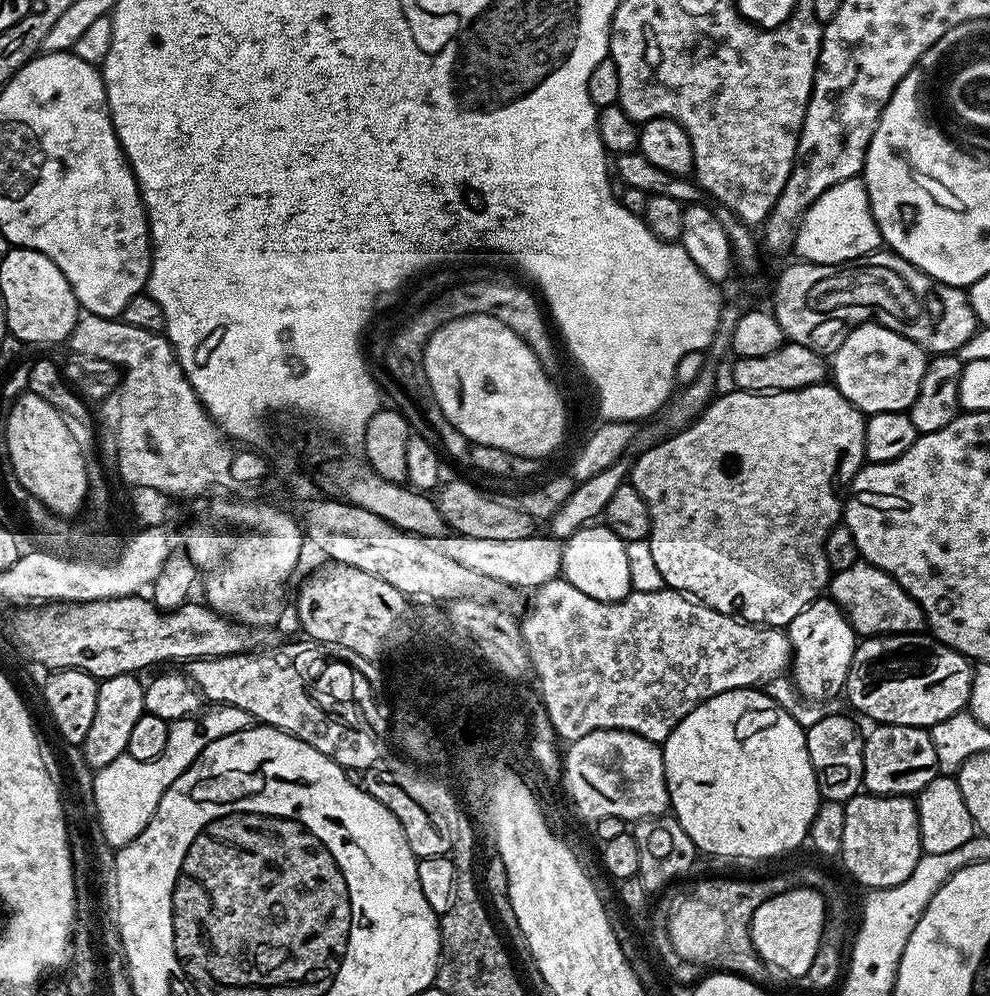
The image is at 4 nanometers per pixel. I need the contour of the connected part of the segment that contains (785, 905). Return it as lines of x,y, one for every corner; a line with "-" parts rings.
799,886
772,896
752,915
752,945
769,969
788,976
807,977
823,938
826,915
823,894
809,886

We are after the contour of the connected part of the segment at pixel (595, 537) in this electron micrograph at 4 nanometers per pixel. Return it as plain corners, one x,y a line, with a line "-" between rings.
593,522
580,528
571,538
563,541
562,566
560,571
563,579
570,582
577,590
582,590
590,598
598,598
598,602
618,602
632,593
630,582
630,566
626,562
626,541
618,538
614,530
610,530
603,522

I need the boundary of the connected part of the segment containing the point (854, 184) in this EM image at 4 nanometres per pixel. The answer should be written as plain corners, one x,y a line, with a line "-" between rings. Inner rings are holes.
857,178
838,182
838,186
830,186
826,194
822,194
813,204
805,210
795,230
794,252
800,256
801,261
809,264
851,264
868,256
881,247
880,231
876,225
876,219
872,213
872,207
868,201
868,191
863,179

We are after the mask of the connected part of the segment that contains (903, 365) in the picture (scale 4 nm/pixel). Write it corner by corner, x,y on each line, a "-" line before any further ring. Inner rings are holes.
858,324
845,335
842,346
838,346
838,350
831,353
830,376
834,381
834,387
865,414
907,412
918,394
918,386
922,386
922,374
927,365
924,349
907,340
902,334
881,324

